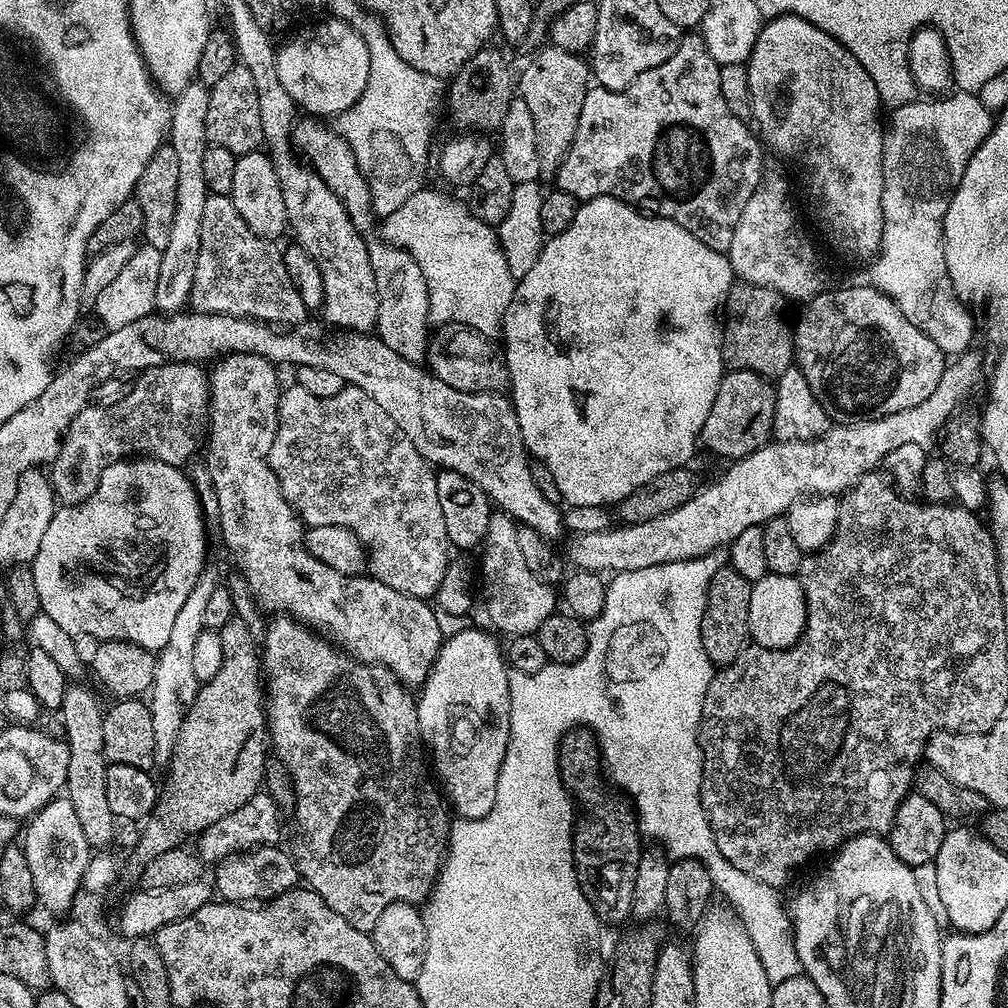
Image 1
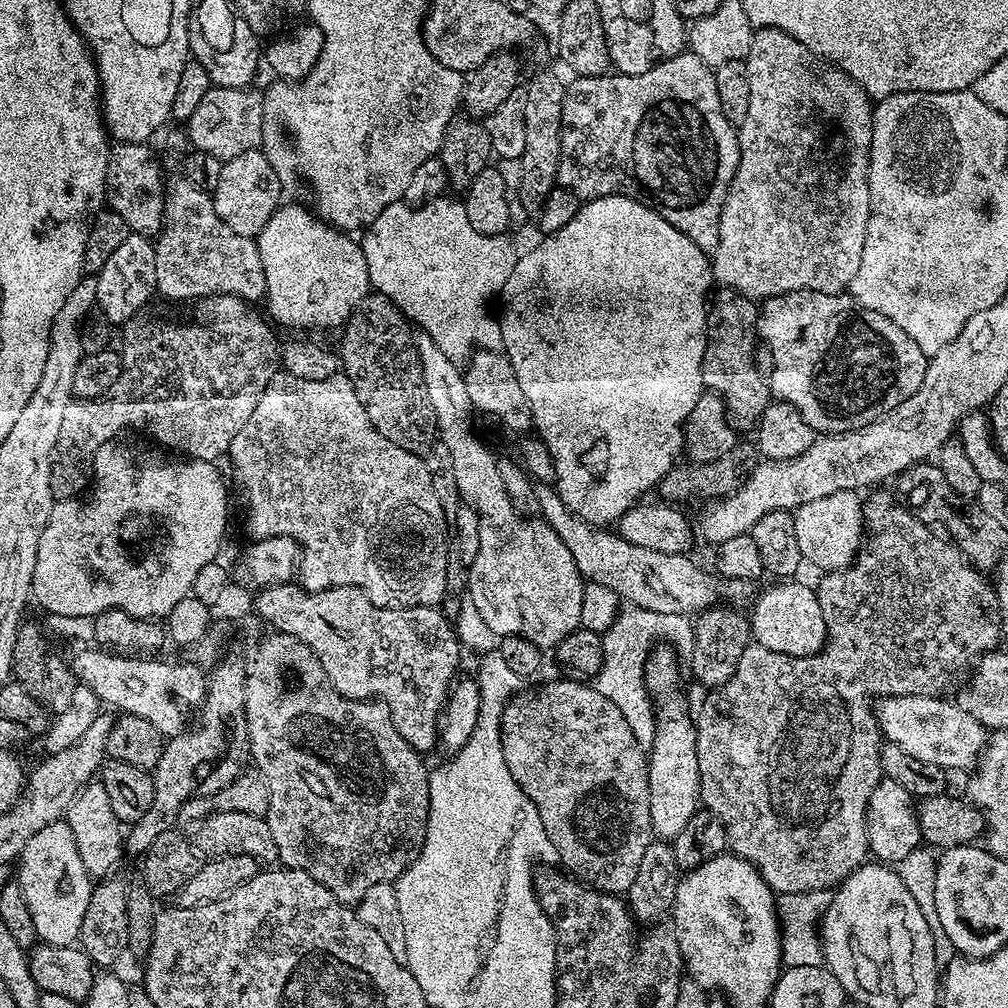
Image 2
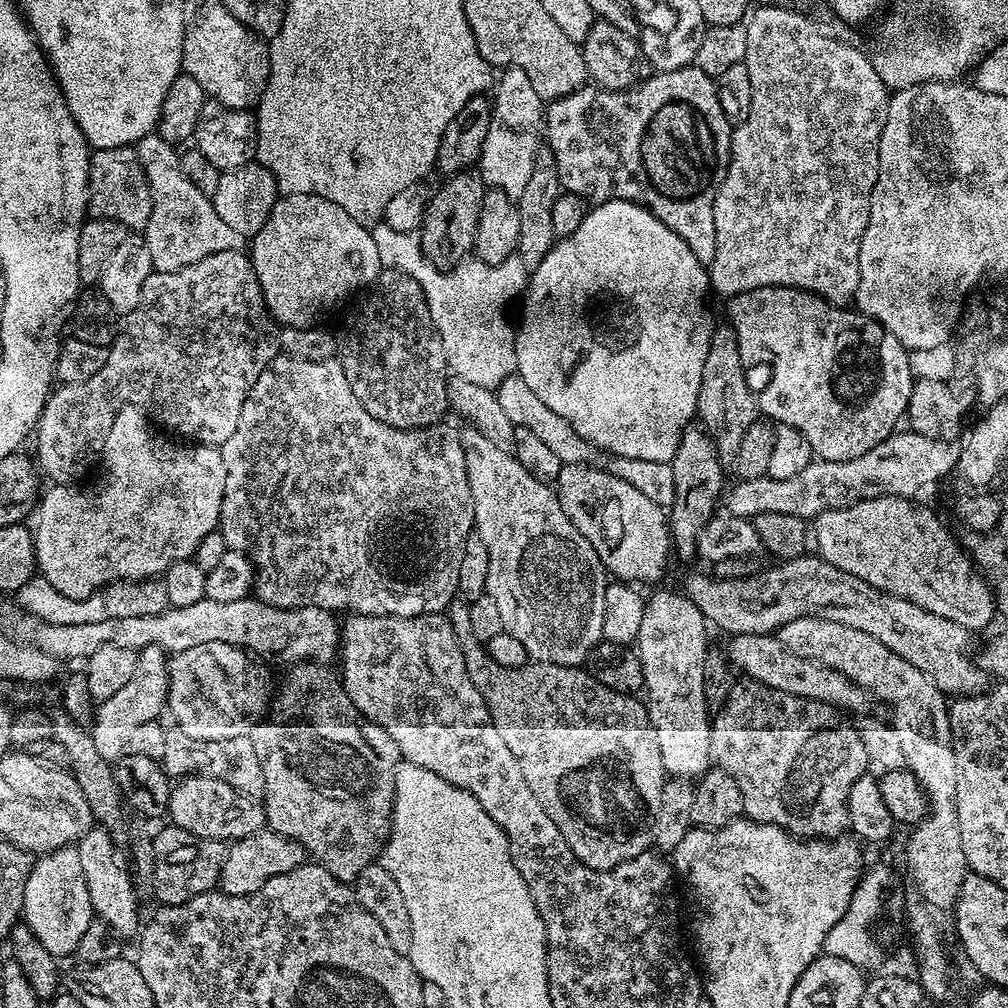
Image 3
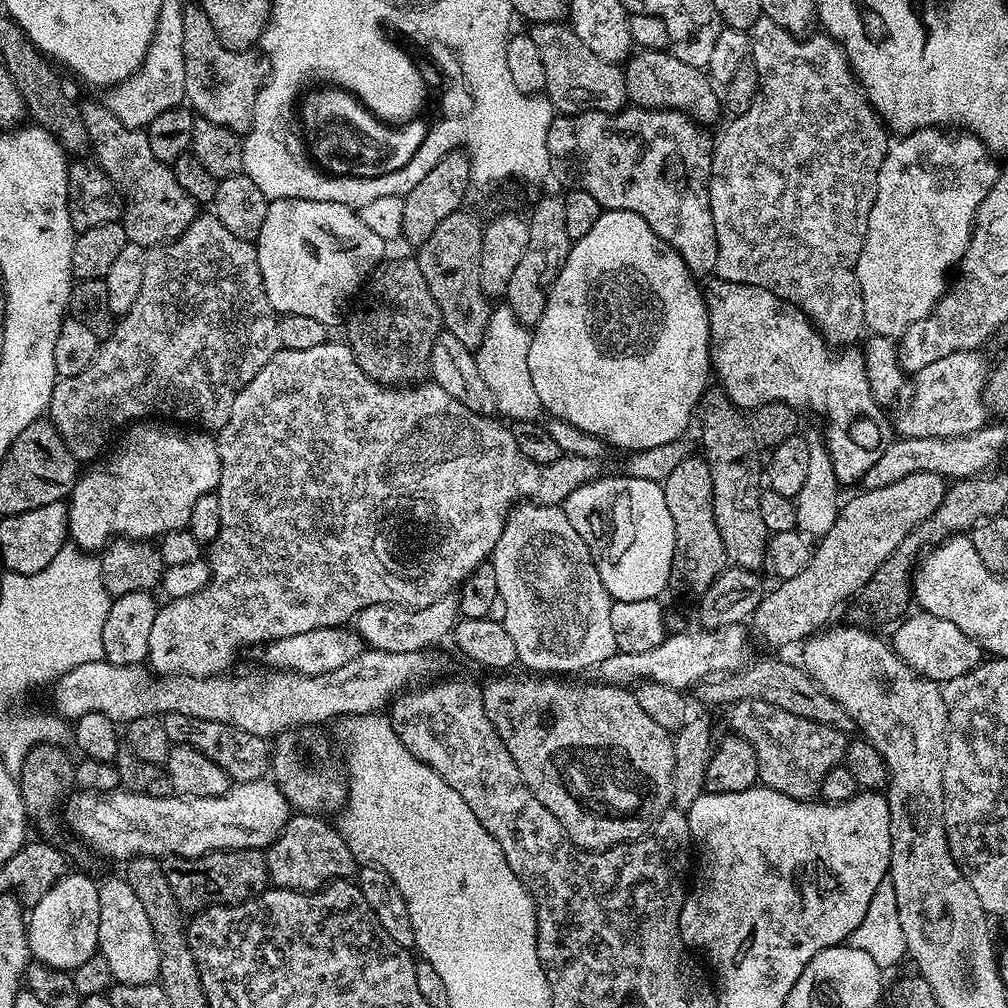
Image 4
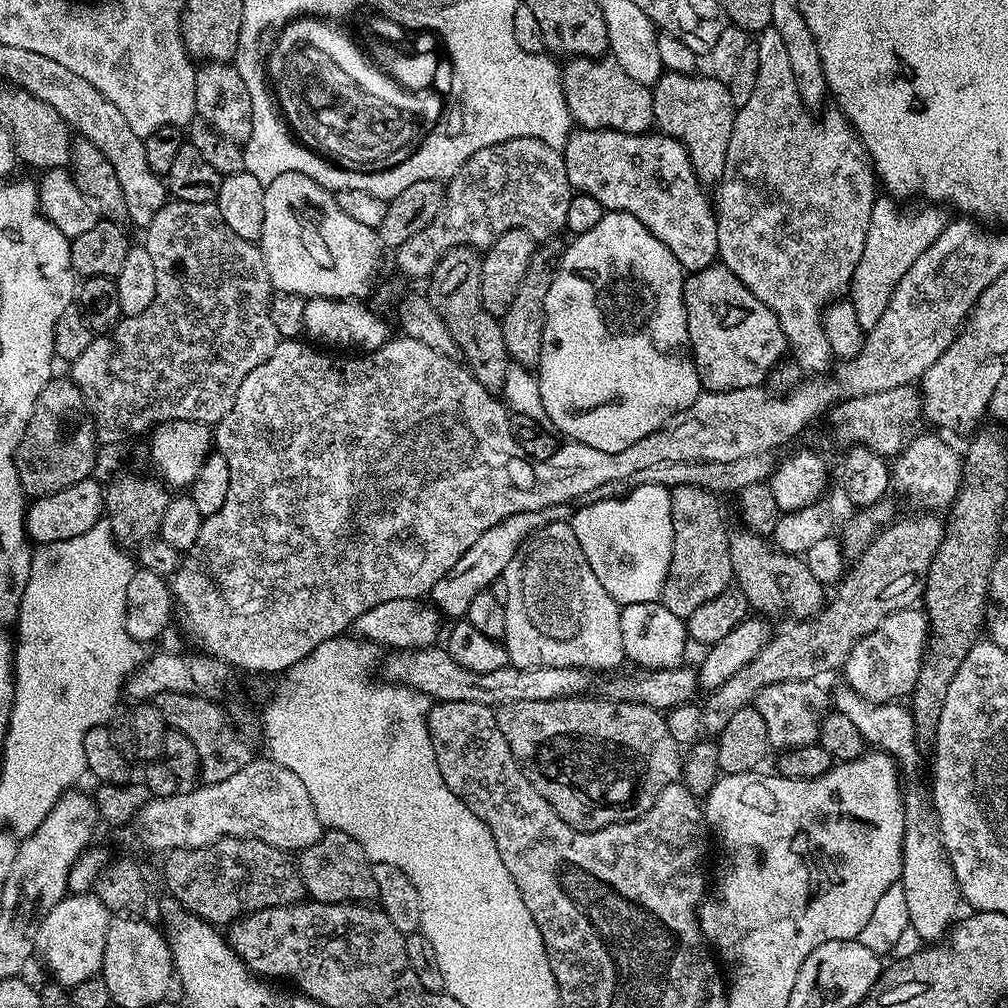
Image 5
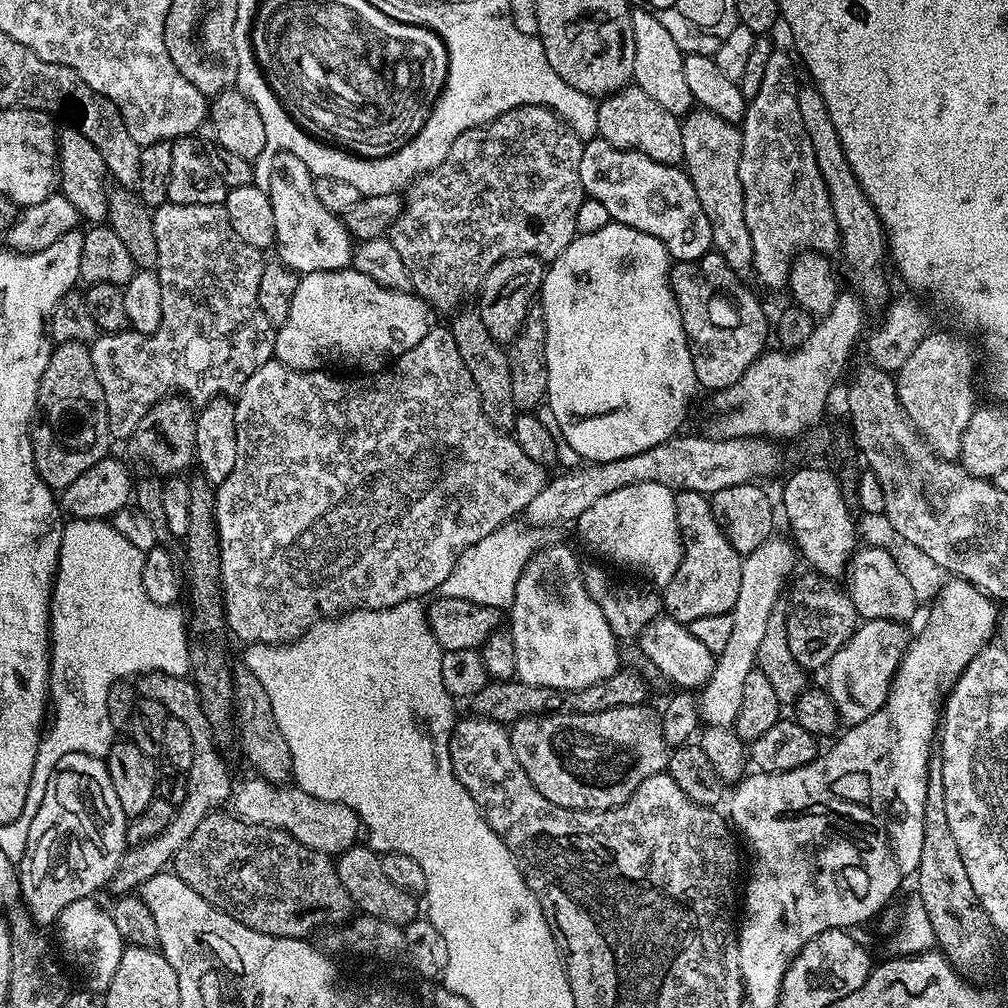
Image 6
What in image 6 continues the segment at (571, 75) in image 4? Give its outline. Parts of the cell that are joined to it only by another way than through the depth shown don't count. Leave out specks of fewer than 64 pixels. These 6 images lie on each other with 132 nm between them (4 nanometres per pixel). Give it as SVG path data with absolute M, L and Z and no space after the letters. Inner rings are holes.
M635 84L628 85L621 92L603 97L596 105L599 139L610 142L615 148L626 148L654 158L654 162L679 165L684 159L681 119L672 111L646 94Z

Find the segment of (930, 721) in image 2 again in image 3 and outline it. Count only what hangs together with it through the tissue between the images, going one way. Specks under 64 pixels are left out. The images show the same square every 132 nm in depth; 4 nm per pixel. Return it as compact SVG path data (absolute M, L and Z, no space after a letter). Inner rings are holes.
M744 634L733 635L728 644L728 656L732 659L731 667L747 679L756 680L759 684L770 686L774 690L782 690L786 694L801 696L807 700L817 700L823 704L831 704L837 710L845 708L848 712L864 714L869 711L870 697L853 680L842 673L828 668L810 658L802 658L790 650L775 635Z

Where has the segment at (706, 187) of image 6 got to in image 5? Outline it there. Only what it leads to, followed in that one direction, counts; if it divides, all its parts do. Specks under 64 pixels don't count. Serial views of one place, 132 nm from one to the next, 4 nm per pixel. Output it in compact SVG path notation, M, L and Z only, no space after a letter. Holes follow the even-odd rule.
M665 72L658 83L651 85L653 96L653 116L655 127L661 133L684 143L684 149L688 152L690 162L694 166L694 174L705 186L719 185L722 174L726 170L726 150L730 150L730 134L734 130L736 121L736 103L730 98L728 85L721 80L715 80L711 74L678 74L677 72Z

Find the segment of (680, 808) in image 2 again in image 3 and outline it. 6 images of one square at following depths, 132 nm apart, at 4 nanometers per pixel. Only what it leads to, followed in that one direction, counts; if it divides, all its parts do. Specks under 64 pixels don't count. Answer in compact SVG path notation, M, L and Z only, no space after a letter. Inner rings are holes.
M660 590L645 599L636 651L643 666L644 700L661 747L665 771L676 778L703 776L711 759L711 717L705 702L708 621L683 593Z

